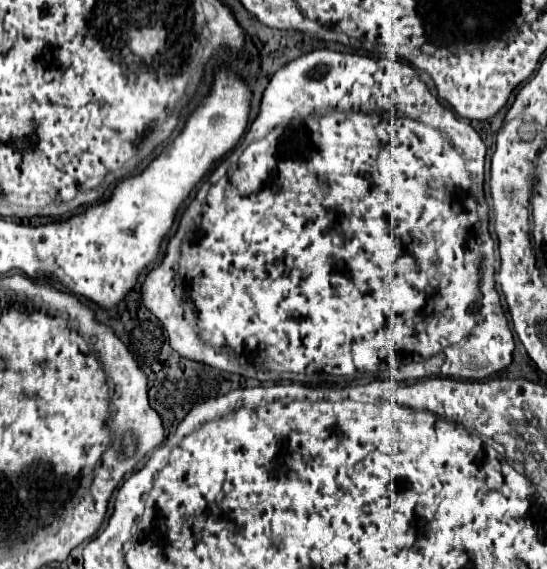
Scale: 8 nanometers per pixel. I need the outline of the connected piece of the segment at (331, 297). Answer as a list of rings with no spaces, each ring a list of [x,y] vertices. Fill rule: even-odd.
[[[316,49],[310,51],[306,55],[300,55],[298,59],[286,63],[284,67],[280,67],[266,91],[264,91],[260,107],[262,111],[282,111],[280,117],[260,117],[260,121],[256,119],[252,122],[256,127],[258,125],[274,125],[274,127],[282,127],[282,123],[290,123],[290,119],[298,119],[298,123],[306,121],[306,131],[304,127],[300,127],[300,131],[290,131],[290,135],[278,135],[278,139],[274,139],[274,127],[268,131],[268,135],[260,135],[260,139],[256,139],[254,143],[248,143],[246,147],[235,147],[227,156],[234,158],[230,168],[227,169],[226,175],[212,185],[212,195],[208,203],[220,201],[224,205],[218,203],[218,207],[212,205],[212,209],[204,209],[204,221],[214,221],[210,223],[210,227],[204,227],[204,235],[200,235],[202,239],[196,241],[196,245],[192,243],[186,261],[182,261],[182,243],[184,237],[194,231],[194,221],[192,225],[180,225],[178,231],[170,237],[168,245],[166,245],[166,255],[162,259],[162,263],[158,267],[154,267],[152,271],[146,273],[142,289],[140,289],[140,299],[142,305],[160,319],[160,323],[164,325],[168,339],[170,339],[170,347],[180,353],[186,359],[198,361],[198,363],[206,363],[214,369],[220,371],[230,371],[230,373],[240,373],[244,377],[292,377],[288,381],[298,381],[304,385],[332,385],[334,379],[338,377],[354,377],[360,373],[378,373],[378,371],[386,371],[392,379],[396,381],[408,381],[408,379],[422,379],[422,377],[460,377],[460,379],[484,379],[490,377],[502,369],[506,369],[512,363],[512,353],[514,353],[514,337],[512,331],[508,327],[508,321],[504,317],[502,305],[500,305],[500,295],[496,291],[496,281],[494,281],[494,251],[484,247],[484,253],[480,255],[480,245],[482,239],[476,235],[475,227],[480,225],[480,217],[477,213],[476,197],[468,195],[466,191],[470,191],[472,183],[474,183],[474,175],[466,169],[466,165],[484,165],[480,161],[484,159],[466,159],[462,153],[458,153],[456,147],[462,149],[474,149],[474,147],[486,147],[480,139],[480,135],[472,129],[470,123],[464,123],[462,119],[456,117],[456,113],[444,105],[438,103],[438,99],[430,93],[430,89],[426,87],[426,83],[418,77],[418,73],[414,71],[412,65],[404,63],[398,55],[386,55],[380,59],[370,59],[366,55],[350,55],[350,53],[338,53],[332,49]],[[306,169],[310,173],[316,175],[314,181],[314,193],[316,193],[316,213],[312,215],[310,211],[306,211]],[[312,219],[316,221],[318,229],[316,233],[324,233],[324,247],[322,243],[308,243],[306,241],[306,221]],[[334,253],[334,261],[338,257],[336,263],[330,263],[324,255],[332,255]],[[182,265],[182,277],[186,277],[188,283],[192,283],[192,301],[196,305],[196,311],[200,313],[196,319],[196,327],[192,327],[182,313],[178,315],[178,301],[174,297],[174,279],[178,275],[178,267]]]

